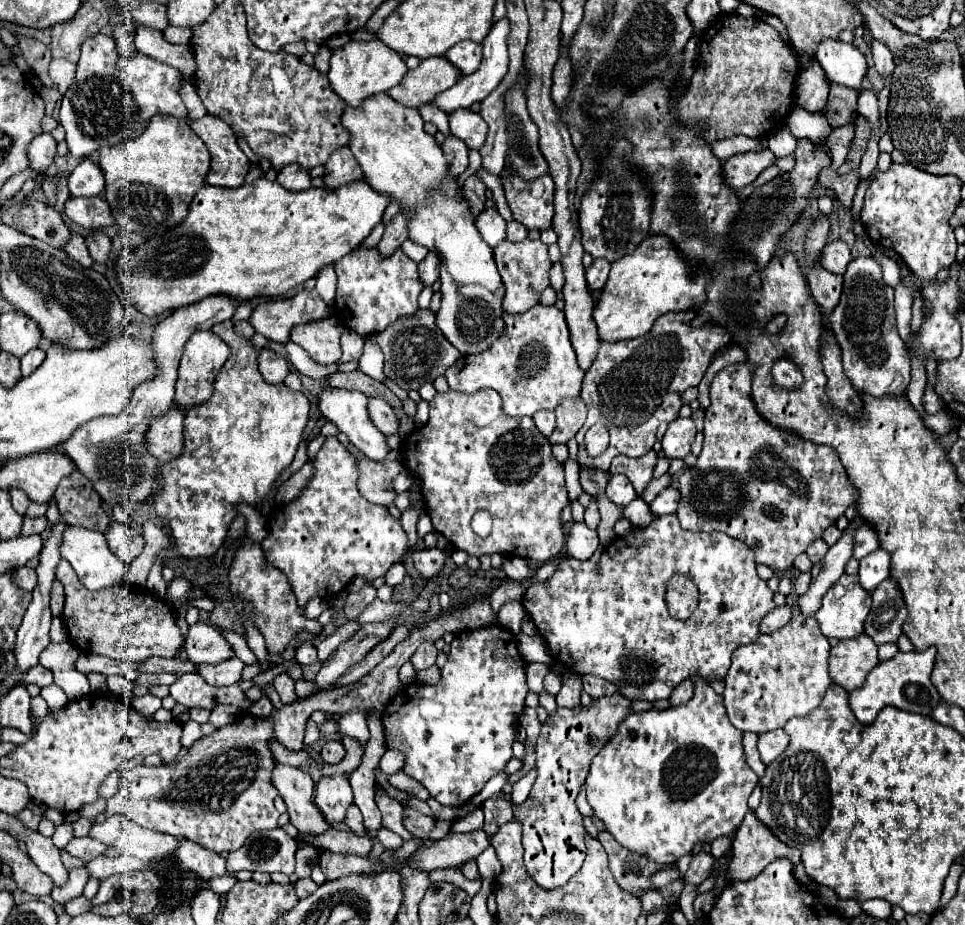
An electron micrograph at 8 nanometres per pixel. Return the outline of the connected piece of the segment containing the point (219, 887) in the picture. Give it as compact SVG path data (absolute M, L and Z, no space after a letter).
M223 875L223 877L213 877L213 879L209 879L207 881L207 887L211 889L211 891L215 891L217 895L227 895L227 891L235 885L235 877L233 875Z

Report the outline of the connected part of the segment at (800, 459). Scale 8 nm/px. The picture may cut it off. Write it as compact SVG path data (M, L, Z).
M733 363L733 365L727 365L725 369L721 369L713 383L711 383L711 405L709 409L705 409L705 429L703 429L703 435L705 435L705 443L703 443L703 451L701 455L697 457L697 465L689 467L683 475L679 475L679 491L681 491L681 501L679 501L679 509L677 509L677 517L681 521L681 527L683 529L689 529L689 531L723 531L727 533L729 537L733 539L741 539L747 543L747 547L751 547L755 551L755 559L757 563L765 563L767 567L771 567L773 571L777 573L783 573L787 569L793 567L793 561L797 555L801 555L809 543L813 543L817 537L823 535L823 531L833 525L837 521L837 517L841 517L845 513L845 509L849 505L855 505L857 499L859 499L859 491L853 487L853 483L849 481L849 475L837 455L837 451L833 447L827 447L827 445L817 445L817 443L811 443L811 441L805 441L803 437L799 437L797 433L793 431L787 431L787 429L777 429L773 427L755 407L755 401L751 397L751 383L753 383L753 373L755 373L755 365L753 363Z

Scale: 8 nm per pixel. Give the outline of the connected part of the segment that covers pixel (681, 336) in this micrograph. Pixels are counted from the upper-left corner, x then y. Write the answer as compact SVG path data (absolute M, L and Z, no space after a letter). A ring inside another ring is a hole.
M695 309L667 313L659 317L651 331L643 337L615 343L601 341L599 355L585 371L581 389L581 399L587 407L587 421L575 435L579 443L579 465L609 471L611 459L619 453L627 457L641 457L653 449L657 427L679 417L681 397L675 397L675 393L681 395L685 389L699 385L715 353L731 341L731 331L725 331L727 327L719 327L715 321L693 327L695 317ZM595 423L603 423L609 429L611 443L603 455L589 459L583 447L583 435Z

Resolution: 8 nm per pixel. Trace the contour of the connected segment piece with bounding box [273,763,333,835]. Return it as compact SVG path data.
M277 763L273 771L273 783L279 795L287 803L287 813L291 823L303 835L323 835L333 827L323 823L323 815L319 815L319 807L313 803L313 779L309 773L301 771L299 767L287 767Z

